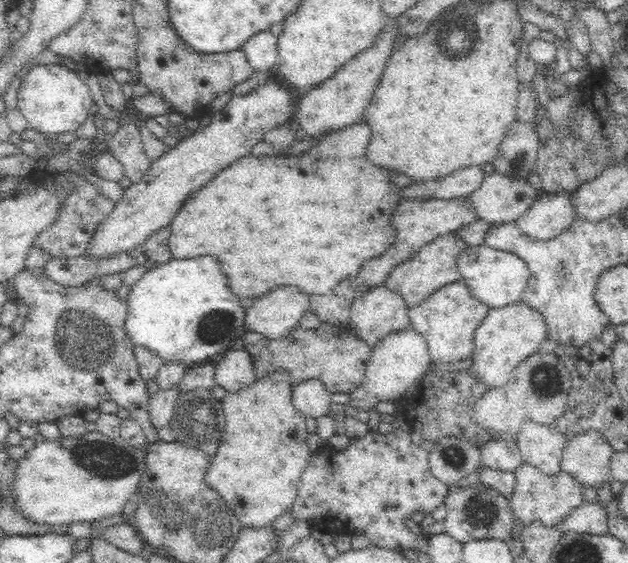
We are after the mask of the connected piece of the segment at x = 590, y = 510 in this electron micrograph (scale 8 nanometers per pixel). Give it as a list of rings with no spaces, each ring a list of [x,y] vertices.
[[[584,501],[565,518],[563,523],[559,524],[559,528],[561,531],[573,529],[589,534],[607,534],[609,533],[607,507],[599,501]]]

